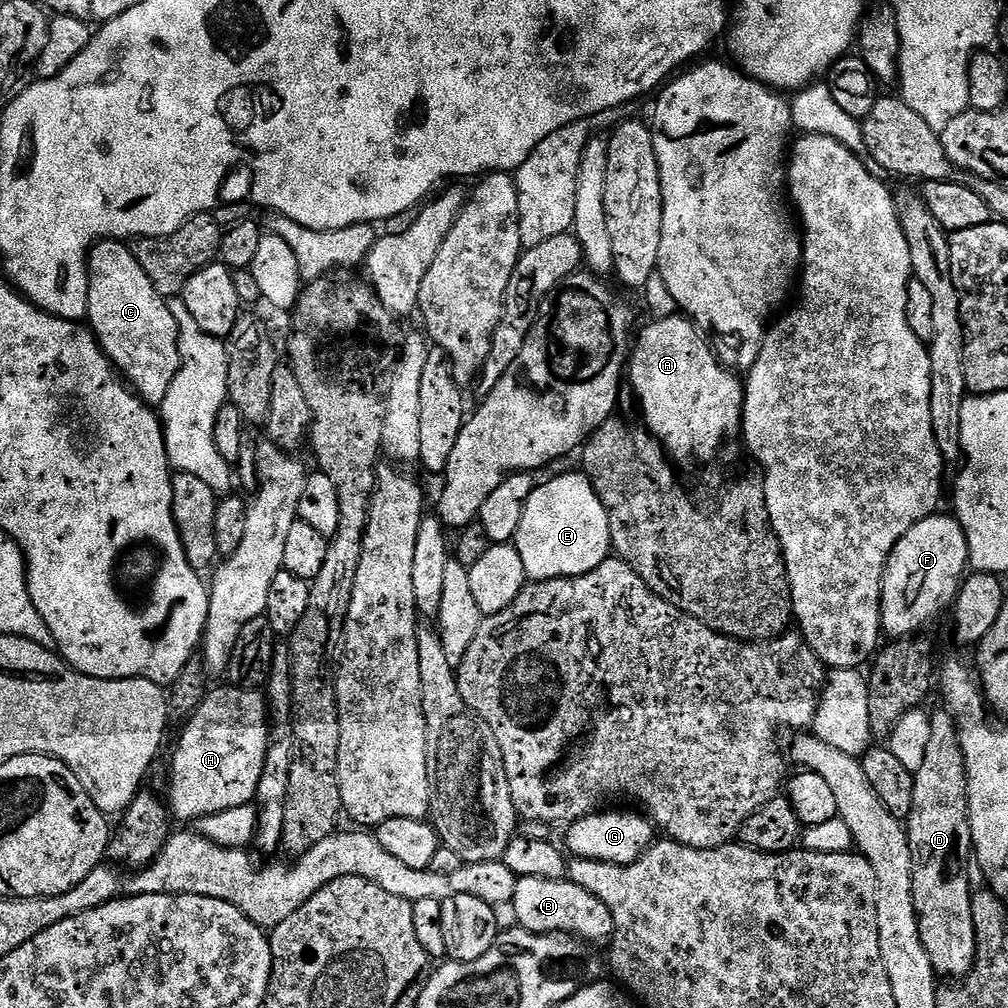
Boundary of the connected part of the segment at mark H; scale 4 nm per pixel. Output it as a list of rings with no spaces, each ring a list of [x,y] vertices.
[[[239,686],[214,687],[204,697],[192,716],[183,725],[184,733],[172,752],[172,765],[168,768],[168,798],[166,805],[169,813],[177,820],[195,822],[220,811],[234,807],[251,805],[256,798],[256,783],[263,770],[269,743],[269,712],[265,693],[260,690]]]

